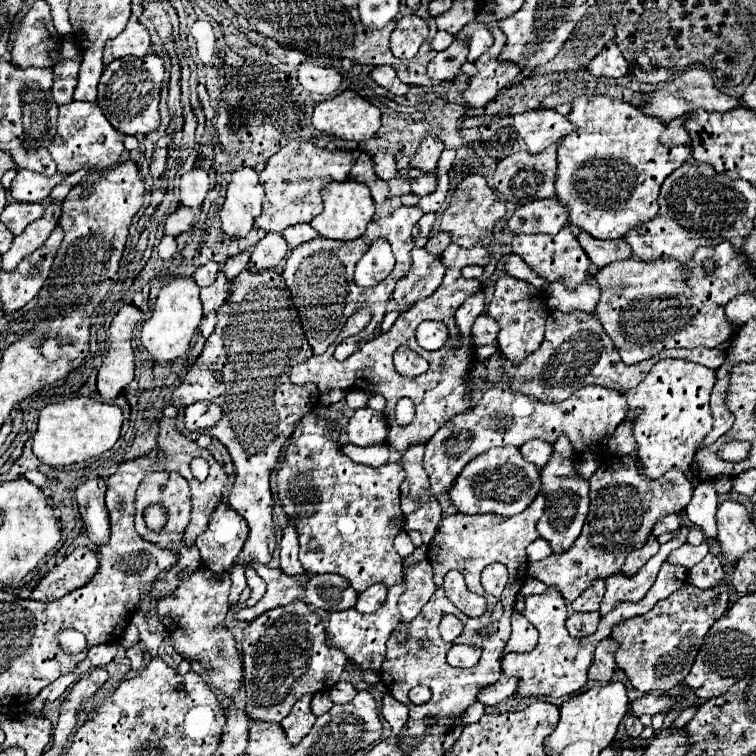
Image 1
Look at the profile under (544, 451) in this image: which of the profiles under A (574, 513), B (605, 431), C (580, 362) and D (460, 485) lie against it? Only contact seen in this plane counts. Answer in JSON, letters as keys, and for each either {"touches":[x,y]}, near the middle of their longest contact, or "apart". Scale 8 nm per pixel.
{"A":{"touches":[549,457]},"B":{"touches":[536,438]},"C":"apart","D":{"touches":[527,459]}}

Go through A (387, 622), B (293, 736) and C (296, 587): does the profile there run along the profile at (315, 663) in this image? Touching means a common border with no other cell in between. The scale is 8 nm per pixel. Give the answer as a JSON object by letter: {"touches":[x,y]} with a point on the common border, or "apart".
{"A":{"touches":[332,646]},"B":{"touches":[293,705]},"C":{"touches":[274,608]}}

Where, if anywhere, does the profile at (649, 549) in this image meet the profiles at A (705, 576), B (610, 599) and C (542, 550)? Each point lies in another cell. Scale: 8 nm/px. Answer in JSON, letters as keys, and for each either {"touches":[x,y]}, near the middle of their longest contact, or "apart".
{"A":"apart","B":{"touches":[643,565]},"C":"apart"}

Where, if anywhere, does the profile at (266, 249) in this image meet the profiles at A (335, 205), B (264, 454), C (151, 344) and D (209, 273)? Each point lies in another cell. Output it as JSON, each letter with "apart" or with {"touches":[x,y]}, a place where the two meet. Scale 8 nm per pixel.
{"A":"apart","B":{"touches":[258,271]},"C":"apart","D":"apart"}

